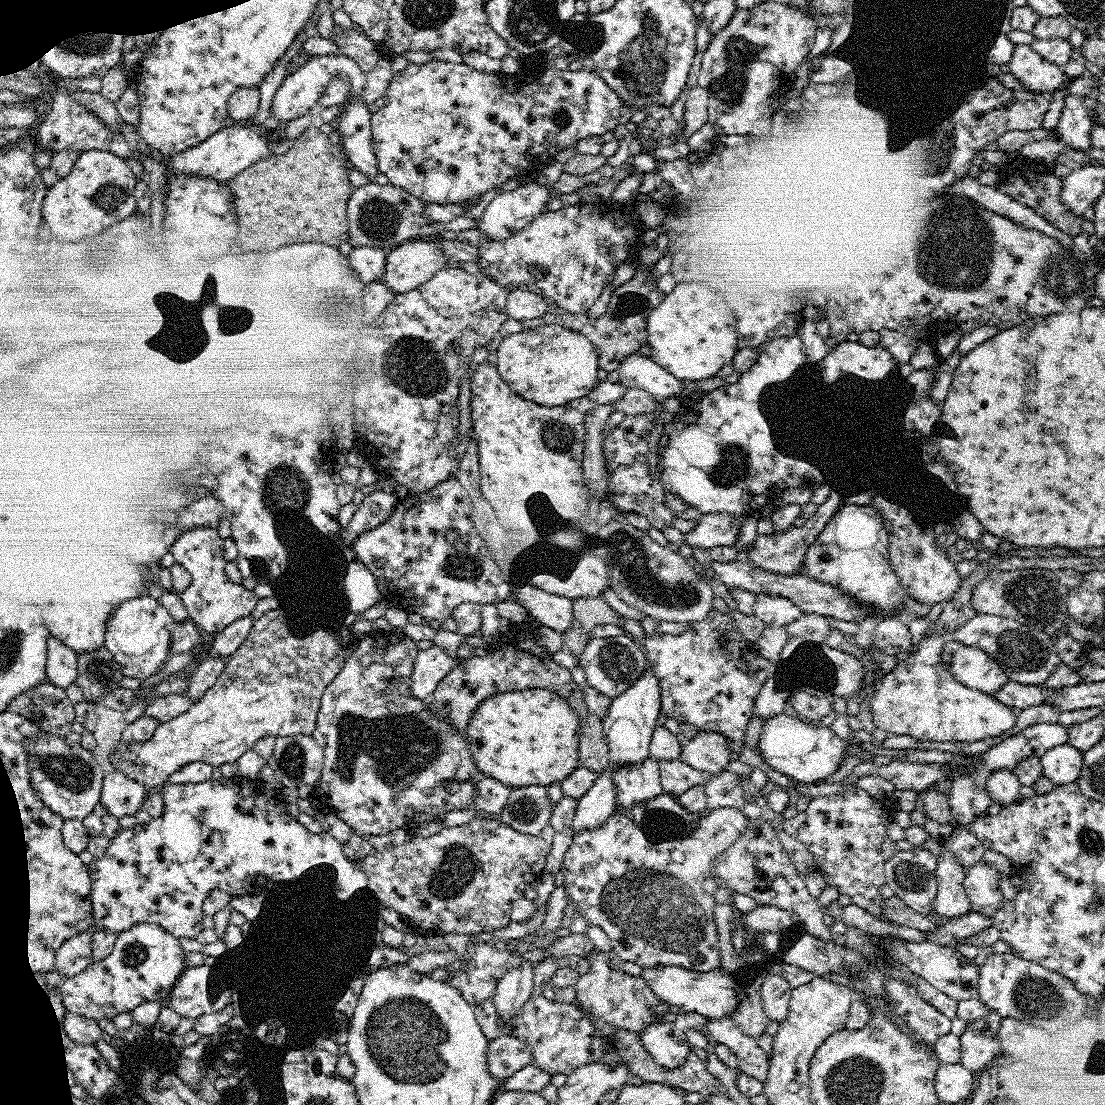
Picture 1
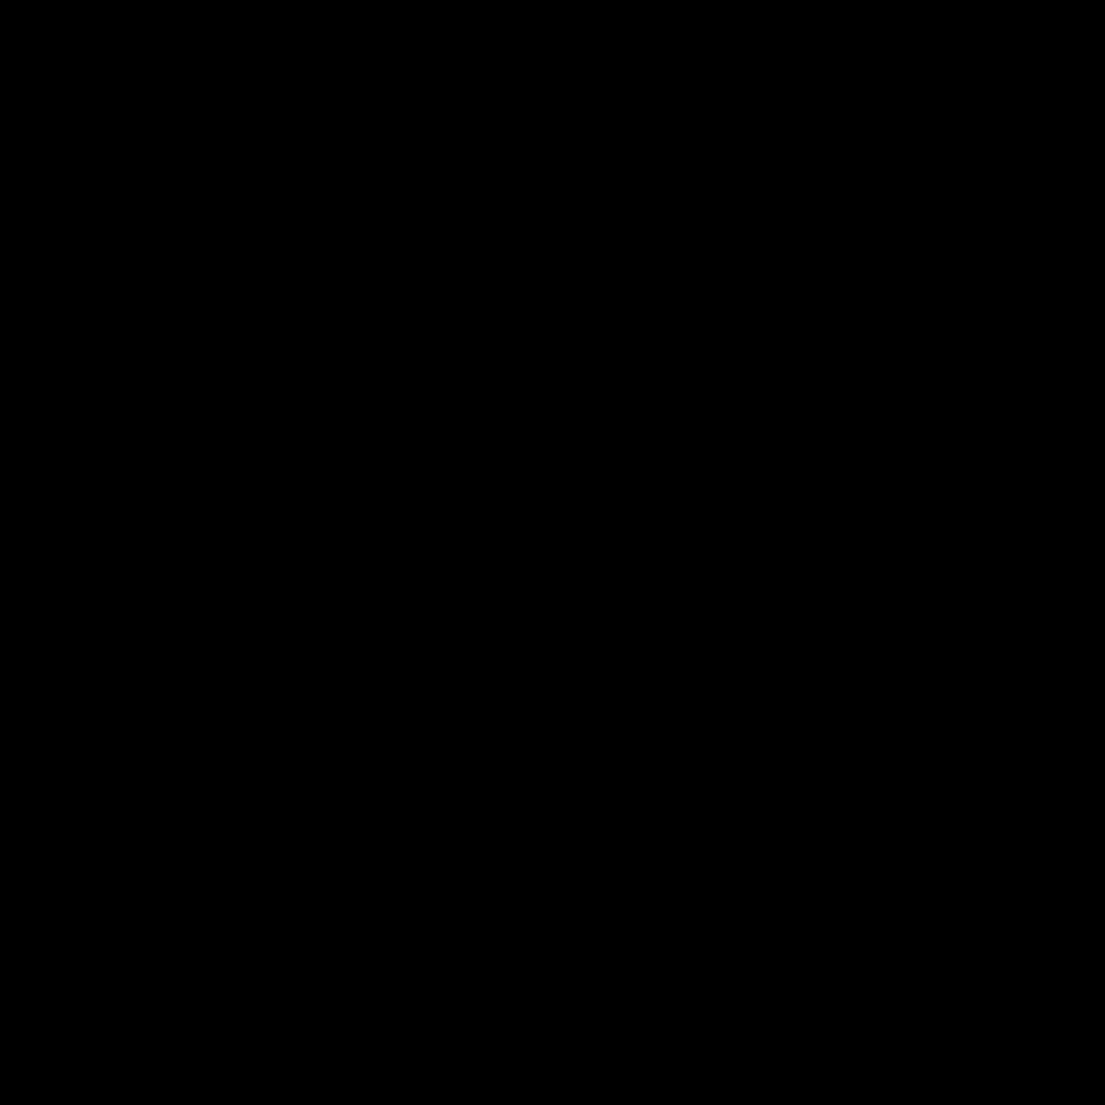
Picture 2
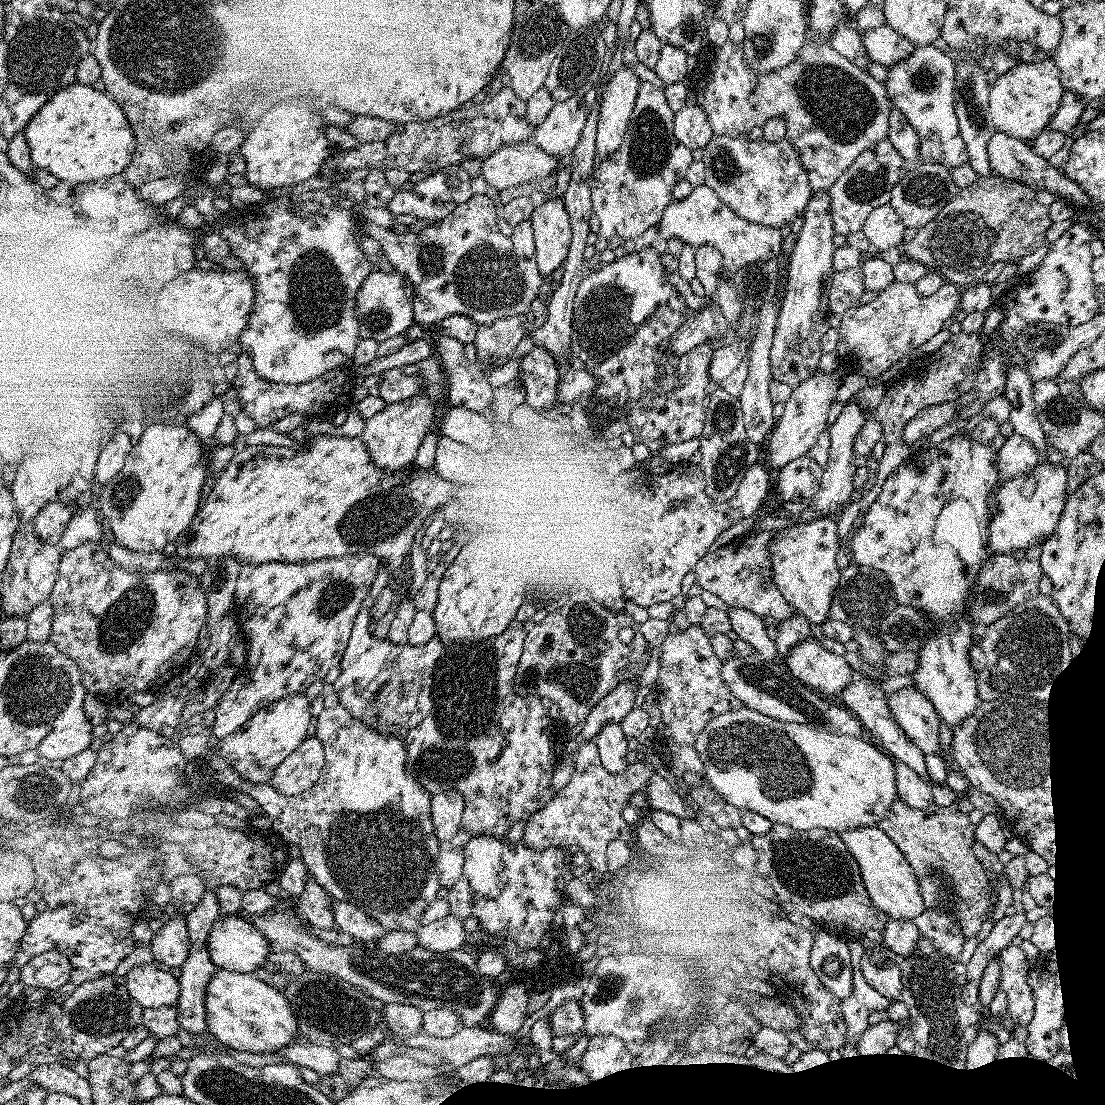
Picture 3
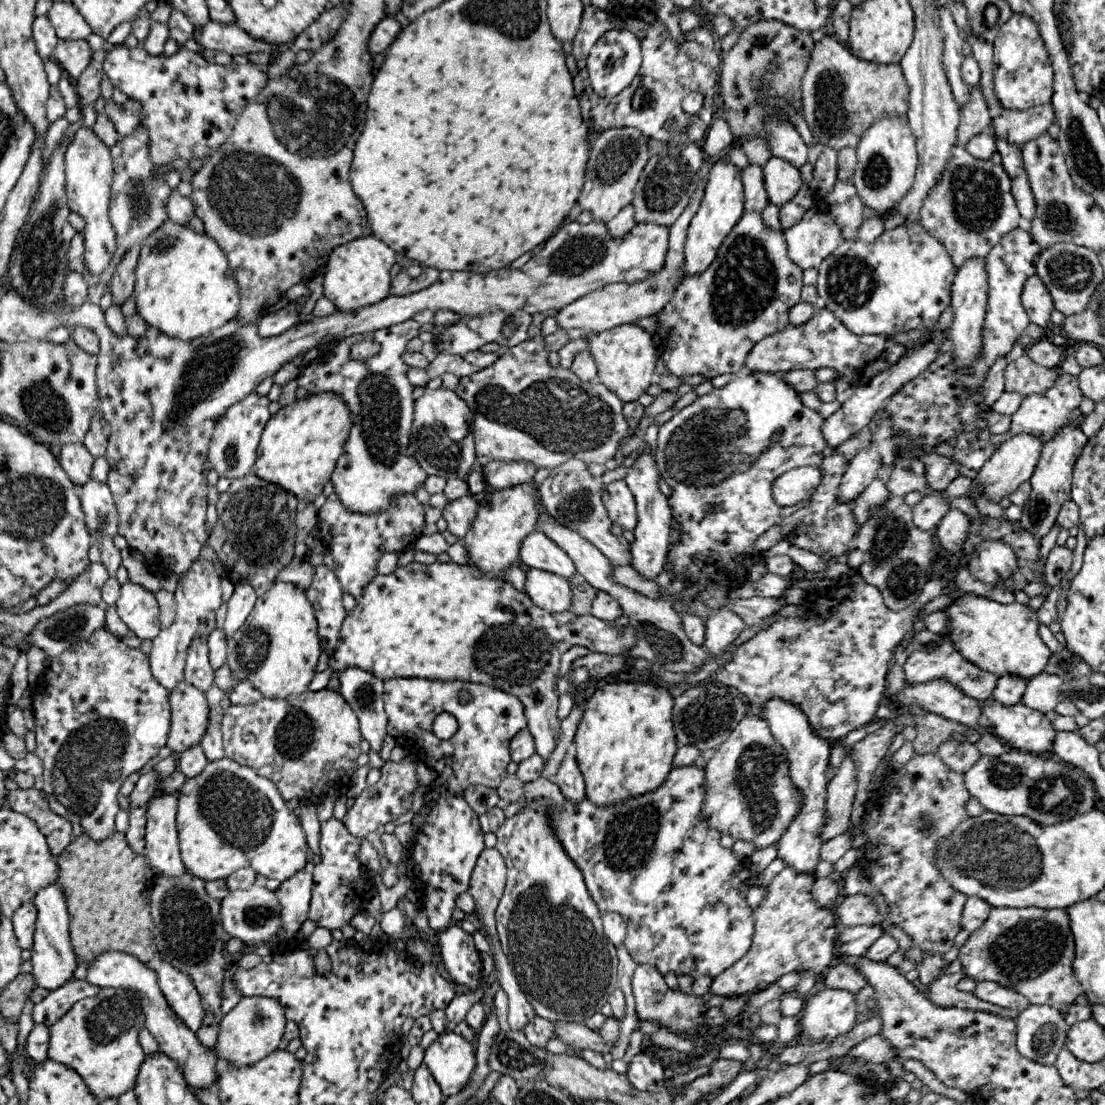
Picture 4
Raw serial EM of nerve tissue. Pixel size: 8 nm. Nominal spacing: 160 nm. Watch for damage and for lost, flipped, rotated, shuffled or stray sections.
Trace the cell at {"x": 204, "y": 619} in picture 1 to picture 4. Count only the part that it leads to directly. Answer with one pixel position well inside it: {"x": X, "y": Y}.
{"x": 458, "y": 953}

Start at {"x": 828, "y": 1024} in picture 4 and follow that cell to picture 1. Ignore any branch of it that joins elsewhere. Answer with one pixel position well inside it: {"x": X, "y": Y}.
{"x": 200, "y": 989}

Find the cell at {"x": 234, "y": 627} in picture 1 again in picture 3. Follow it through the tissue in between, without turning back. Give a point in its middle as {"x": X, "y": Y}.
{"x": 350, "y": 919}

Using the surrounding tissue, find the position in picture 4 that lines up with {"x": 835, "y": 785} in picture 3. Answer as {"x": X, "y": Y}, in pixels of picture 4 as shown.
{"x": 1055, "y": 857}

